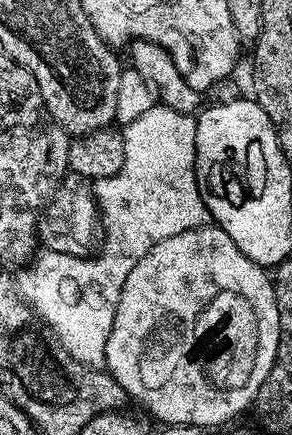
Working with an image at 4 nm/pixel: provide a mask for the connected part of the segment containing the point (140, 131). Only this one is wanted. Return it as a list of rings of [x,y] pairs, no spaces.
[[[158,103],[152,104],[141,119],[133,119],[122,130],[125,143],[125,163],[121,171],[112,177],[100,177],[94,182],[95,199],[101,210],[101,225],[107,229],[107,242],[103,250],[89,257],[61,255],[57,251],[43,251],[18,274],[17,288],[24,301],[31,306],[36,318],[55,332],[55,338],[69,351],[74,361],[94,369],[107,364],[105,347],[109,343],[109,331],[113,327],[113,315],[121,299],[121,287],[129,279],[129,271],[157,243],[181,231],[196,229],[208,224],[209,214],[199,194],[195,178],[195,122],[190,113],[173,111]]]

